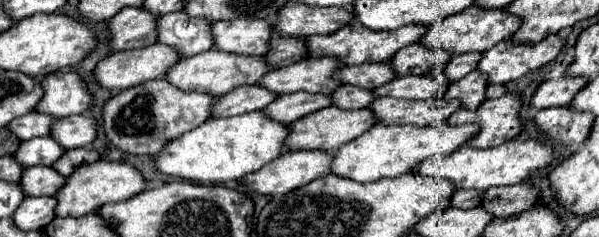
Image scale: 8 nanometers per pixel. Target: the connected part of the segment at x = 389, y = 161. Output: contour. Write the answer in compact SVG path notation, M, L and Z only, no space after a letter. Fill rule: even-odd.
M376 124L362 136L354 138L352 142L344 144L340 150L334 152L332 174L352 178L356 182L376 182L382 178L396 178L402 174L414 172L414 168L426 158L446 158L468 140L472 140L480 132L478 124L462 124L462 126L384 126Z

